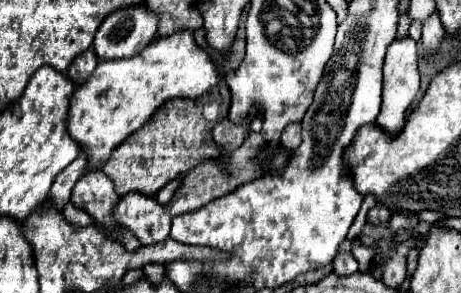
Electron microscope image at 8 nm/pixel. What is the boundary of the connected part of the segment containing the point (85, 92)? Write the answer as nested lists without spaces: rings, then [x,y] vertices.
[[[184,30],[182,34],[172,34],[170,38],[158,38],[158,42],[148,44],[142,54],[134,58],[120,58],[120,60],[106,60],[98,62],[92,76],[82,84],[76,86],[74,94],[70,96],[70,108],[66,118],[66,130],[70,138],[74,138],[82,152],[86,154],[86,172],[102,170],[102,166],[108,162],[110,152],[120,146],[132,132],[136,132],[166,100],[182,96],[182,98],[198,98],[212,86],[220,82],[220,76],[216,72],[216,66],[212,64],[210,56],[200,50],[194,42],[194,36],[190,30]]]

